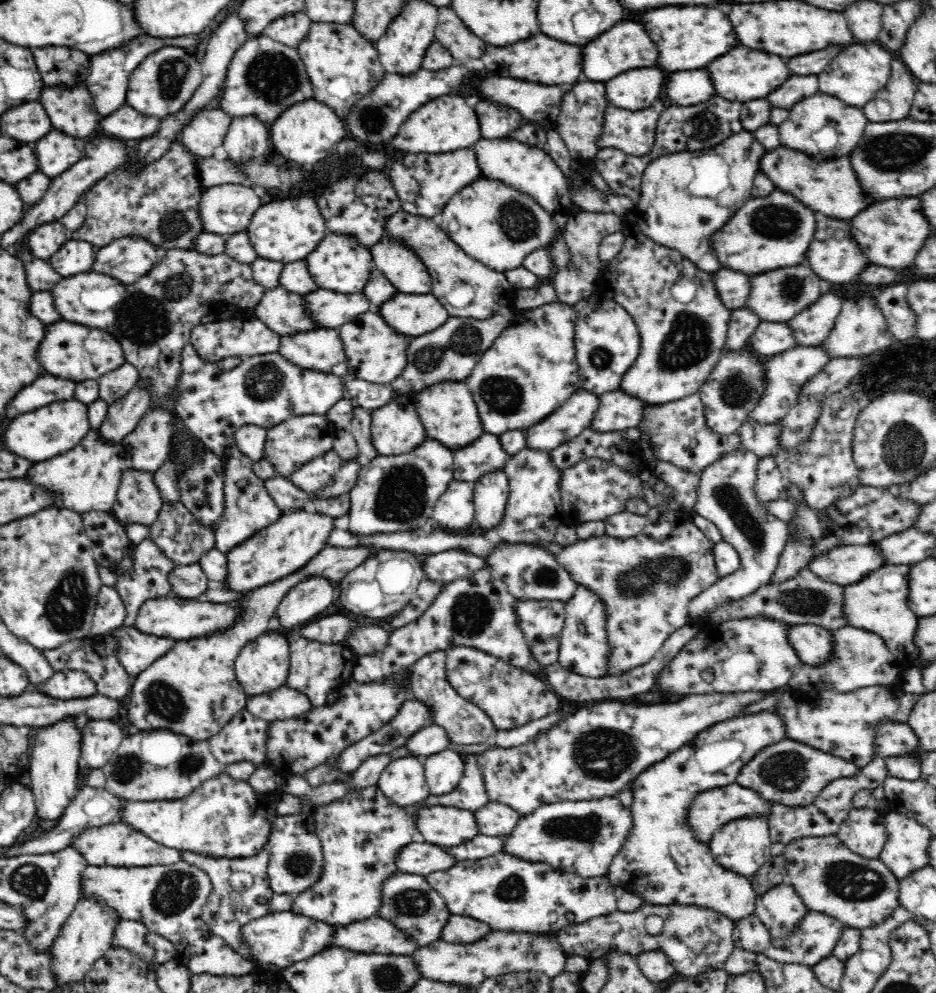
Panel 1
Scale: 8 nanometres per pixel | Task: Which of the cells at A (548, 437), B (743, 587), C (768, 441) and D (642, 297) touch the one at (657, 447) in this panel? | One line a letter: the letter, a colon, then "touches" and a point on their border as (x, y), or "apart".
A: apart
B: touches (719, 458)
C: touches (739, 439)
D: touches (672, 401)

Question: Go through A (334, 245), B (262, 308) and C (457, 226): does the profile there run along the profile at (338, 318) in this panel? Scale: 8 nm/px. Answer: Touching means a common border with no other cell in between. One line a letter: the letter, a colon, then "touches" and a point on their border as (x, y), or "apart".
A: touches (339, 292)
B: touches (307, 313)
C: apart

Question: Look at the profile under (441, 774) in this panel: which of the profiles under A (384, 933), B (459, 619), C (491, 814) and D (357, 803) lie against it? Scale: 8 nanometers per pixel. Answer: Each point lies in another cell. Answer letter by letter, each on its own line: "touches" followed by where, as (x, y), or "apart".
A: apart
B: apart
C: apart
D: apart

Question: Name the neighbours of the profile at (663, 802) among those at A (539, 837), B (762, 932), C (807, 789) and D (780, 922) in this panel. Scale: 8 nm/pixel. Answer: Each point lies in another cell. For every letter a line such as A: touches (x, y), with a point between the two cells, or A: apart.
A: touches (623, 841)
B: touches (743, 917)
C: touches (755, 754)
D: touches (754, 904)

